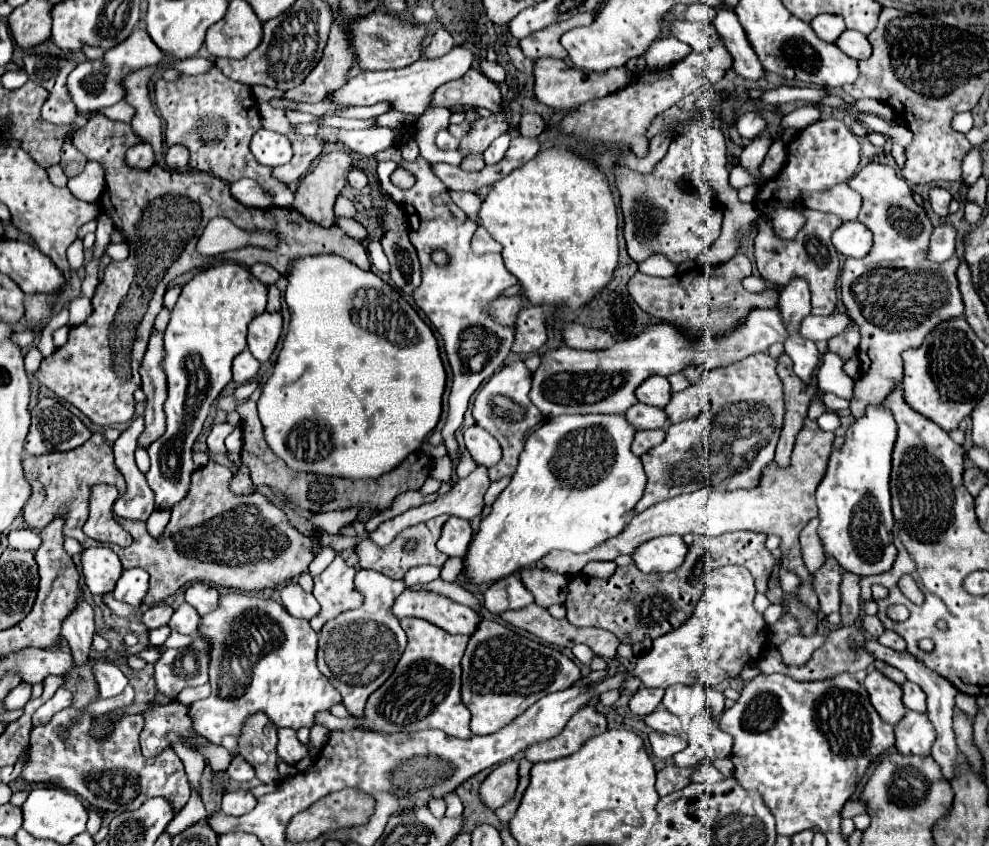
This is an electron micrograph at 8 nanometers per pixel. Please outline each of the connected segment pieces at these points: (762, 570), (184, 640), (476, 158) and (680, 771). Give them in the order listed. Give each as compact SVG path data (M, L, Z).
M726 533L720 537L696 537L688 547L686 561L678 571L666 575L642 575L634 563L626 567L618 567L612 577L586 577L576 575L568 583L568 599L566 619L576 627L602 627L612 631L620 643L636 645L644 639L656 639L678 629L690 615L698 603L700 581L714 569L724 565L740 565L746 567L756 583L758 593L766 593L770 573L776 565L776 559L764 547L766 535L762 533Z
M170 633L170 637L166 639L166 643L164 643L164 647L176 647L176 649L180 649L180 647L186 647L186 645L190 645L192 643L192 637L190 635L180 635L180 633Z
M468 155L466 156L460 167L467 171L478 171L485 166L483 155Z
M668 763L666 767L662 767L658 771L658 781L656 781L656 791L660 797L668 795L668 793L674 793L674 791L680 791L684 789L686 785L690 785L690 777L700 769L704 767L706 763L698 763L694 767L678 767L674 763Z

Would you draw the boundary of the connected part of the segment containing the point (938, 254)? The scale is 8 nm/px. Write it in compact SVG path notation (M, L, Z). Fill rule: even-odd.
M952 223L938 225L930 237L930 259L942 263L950 259L956 245L956 229Z

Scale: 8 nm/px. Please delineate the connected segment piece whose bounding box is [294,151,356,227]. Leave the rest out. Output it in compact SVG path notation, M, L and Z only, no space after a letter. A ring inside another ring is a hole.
M334 151L321 156L320 162L300 183L296 195L294 195L294 209L298 209L298 213L302 213L306 219L320 223L324 227L334 225L334 211L332 205L336 201L336 197L340 195L340 191L344 189L344 179L346 173L356 167L356 159L350 153L342 153L342 151Z

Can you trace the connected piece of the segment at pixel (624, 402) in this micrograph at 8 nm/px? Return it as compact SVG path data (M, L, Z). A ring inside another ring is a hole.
M777 308L756 309L756 311L752 311L752 313L744 319L742 327L738 327L738 331L732 331L730 335L726 335L726 337L722 337L722 339L718 339L718 341L712 339L708 345L688 341L682 333L678 333L676 327L670 327L670 323L656 323L656 325L652 325L652 327L646 327L646 331L644 331L642 335L638 335L638 337L634 337L634 339L626 339L626 343L616 343L614 347L610 347L610 349L606 349L606 351L574 351L574 349L570 349L570 347L560 347L560 349L554 349L554 351L544 351L544 353L542 353L542 365L540 365L540 367L536 369L536 373L534 373L534 391L530 391L530 399L532 399L532 403L542 411L544 417L558 417L558 415L562 415L562 413L568 413L568 415L574 415L574 413L608 413L608 415L622 415L630 405L634 405L634 403L638 401L638 399L634 399L634 387L638 387L644 379L648 379L648 377L652 377L652 375L664 375L664 377L668 377L668 373L678 373L678 371L682 371L682 369L688 367L688 365L704 365L706 369L732 365L732 363L736 363L736 361L740 361L740 359L744 359L744 357L748 357L748 355L752 355L752 353L768 351L768 347L770 347L772 343L784 343L786 338L787 331Z

